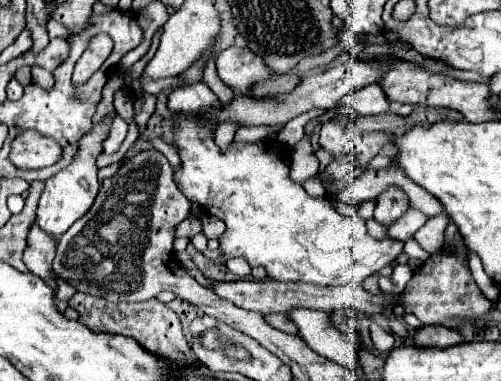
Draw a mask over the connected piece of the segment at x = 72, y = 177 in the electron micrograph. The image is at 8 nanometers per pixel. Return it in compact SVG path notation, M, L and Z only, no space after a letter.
M109 115L109 117L105 117L105 121L101 125L93 127L91 133L85 135L85 139L81 139L81 149L75 155L73 163L45 181L45 191L43 191L43 195L39 199L39 207L37 207L37 223L39 223L39 227L43 231L47 231L49 235L53 235L55 239L59 239L77 219L81 219L81 215L85 215L85 211L89 211L89 207L93 205L93 201L97 197L99 181L97 181L95 159L103 151L101 143L109 135L111 119L113 117L115 115Z

